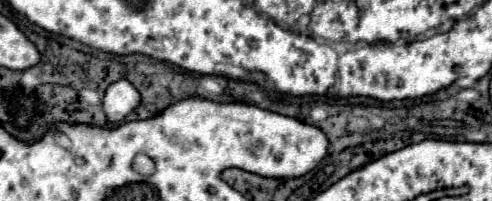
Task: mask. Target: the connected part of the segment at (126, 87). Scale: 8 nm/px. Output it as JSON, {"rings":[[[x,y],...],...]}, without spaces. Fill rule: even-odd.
{"rings":[[[126,79],[112,83],[105,91],[102,100],[103,110],[110,123],[123,121],[130,111],[140,103],[140,93]]]}

